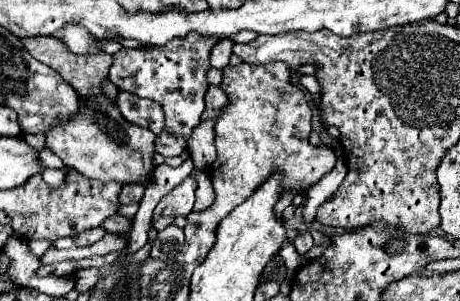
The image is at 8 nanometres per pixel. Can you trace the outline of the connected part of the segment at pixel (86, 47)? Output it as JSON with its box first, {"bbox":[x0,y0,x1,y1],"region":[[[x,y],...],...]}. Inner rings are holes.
{"bbox":[54,26,104,54],"region":[[[64,26],[64,30],[60,30],[60,34],[54,34],[56,38],[60,38],[62,42],[68,44],[68,48],[74,52],[74,54],[100,54],[104,52],[96,38],[84,30],[82,26]]]}

